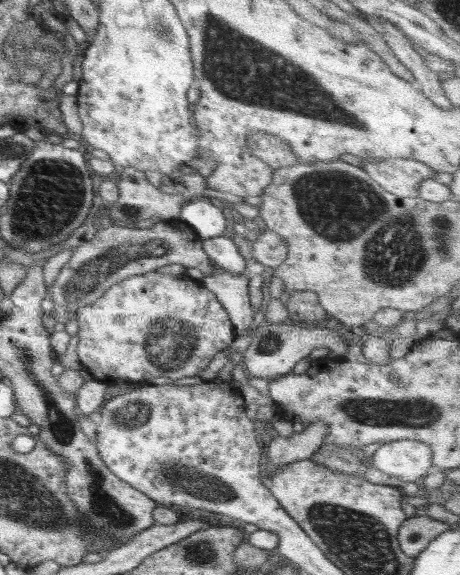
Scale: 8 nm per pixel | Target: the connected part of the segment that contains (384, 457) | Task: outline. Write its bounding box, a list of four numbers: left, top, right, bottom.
[371,440,432,482]

